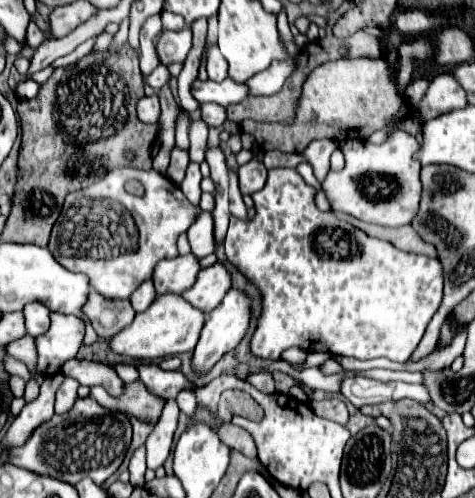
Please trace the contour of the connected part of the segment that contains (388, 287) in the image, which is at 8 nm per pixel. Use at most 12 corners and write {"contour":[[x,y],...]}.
{"contour":[[271,169],[227,259],[263,293],[253,353],[405,363],[437,259],[319,211]]}

